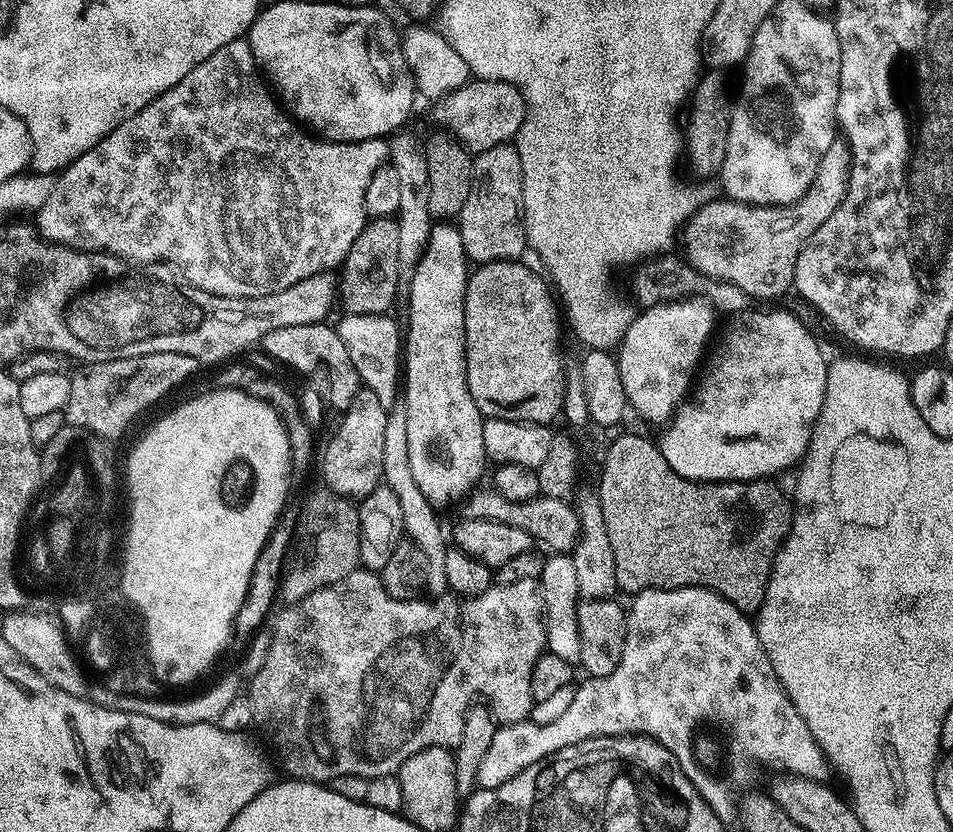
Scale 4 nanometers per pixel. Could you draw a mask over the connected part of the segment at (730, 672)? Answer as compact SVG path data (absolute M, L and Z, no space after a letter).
M647 588L635 593L633 600L636 601L633 602L632 608L630 604L626 612L628 629L626 630L626 642L622 650L622 658L618 662L618 666L614 666L614 670L605 676L588 676L584 678L584 681L579 681L576 684L574 699L571 700L570 707L562 714L562 718L554 718L554 722L546 722L545 724L536 724L529 718L519 720L516 724L505 724L497 727L494 742L490 742L490 748L483 755L482 762L478 762L476 783L479 787L497 788L502 782L506 782L514 774L521 772L523 768L547 761L566 746L574 746L583 740L593 740L596 736L620 736L623 734L651 736L653 740L666 746L666 750L670 750L670 754L674 754L674 758L678 758L678 766L682 766L686 778L690 778L694 788L702 794L706 803L718 813L725 811L724 807L727 806L728 799L732 796L732 780L738 779L740 771L747 764L754 763L755 760L766 760L770 764L784 764L783 769L787 773L805 776L806 779L818 781L825 779L826 776L824 775L830 772L830 765L824 758L824 752L817 746L815 738L810 734L810 730L802 718L802 714L798 714L794 702L790 702L786 690L780 685L780 680L774 674L774 666L770 662L766 650L762 650L762 642L758 642L755 623L745 613L740 612L738 606L734 606L726 597L719 596L717 592L709 588Z

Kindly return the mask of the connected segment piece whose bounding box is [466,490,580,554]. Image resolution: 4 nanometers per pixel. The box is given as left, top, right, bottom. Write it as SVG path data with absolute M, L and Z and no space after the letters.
M476 490L467 497L467 515L473 520L493 520L494 522L506 522L506 526L518 526L526 530L526 534L532 536L537 545L545 544L552 548L553 553L568 554L580 541L580 513L575 507L568 505L567 499L558 496L545 496L543 494L530 502L510 502L502 498L495 490L480 492Z

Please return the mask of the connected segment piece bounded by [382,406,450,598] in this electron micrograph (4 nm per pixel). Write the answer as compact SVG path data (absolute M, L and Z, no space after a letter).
M393 406L388 409L388 417L386 418L386 431L382 437L382 470L384 471L384 479L382 481L383 487L394 490L394 494L398 494L398 506L402 506L402 518L404 519L404 536L415 546L418 550L422 550L422 554L426 558L426 566L428 567L426 573L426 588L430 593L433 592L433 597L440 598L448 592L448 583L446 582L446 554L448 553L450 544L446 539L446 528L440 525L440 520L436 515L438 515L437 509L430 503L426 498L426 494L422 494L422 490L418 490L418 482L414 482L414 473L410 471L410 445L408 444L406 435L406 410L403 406Z

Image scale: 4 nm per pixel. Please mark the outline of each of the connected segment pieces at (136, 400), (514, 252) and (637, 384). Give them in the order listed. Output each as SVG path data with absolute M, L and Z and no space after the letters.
M159 352L134 358L114 358L97 364L84 364L70 376L70 398L64 407L65 421L77 430L90 432L93 437L120 436L124 427L139 412L156 404L171 388L184 384L198 369L198 361L190 354Z
M515 143L495 144L490 150L475 153L472 161L472 185L469 197L458 217L464 253L473 265L489 264L495 260L514 260L526 252L524 239L524 203L522 202L522 158L518 158Z
M693 298L655 304L641 313L641 316L633 315L632 324L620 340L618 363L622 386L633 413L636 411L652 424L662 424L680 407L693 387L694 377L706 356L704 347L712 336L714 309L711 304Z

